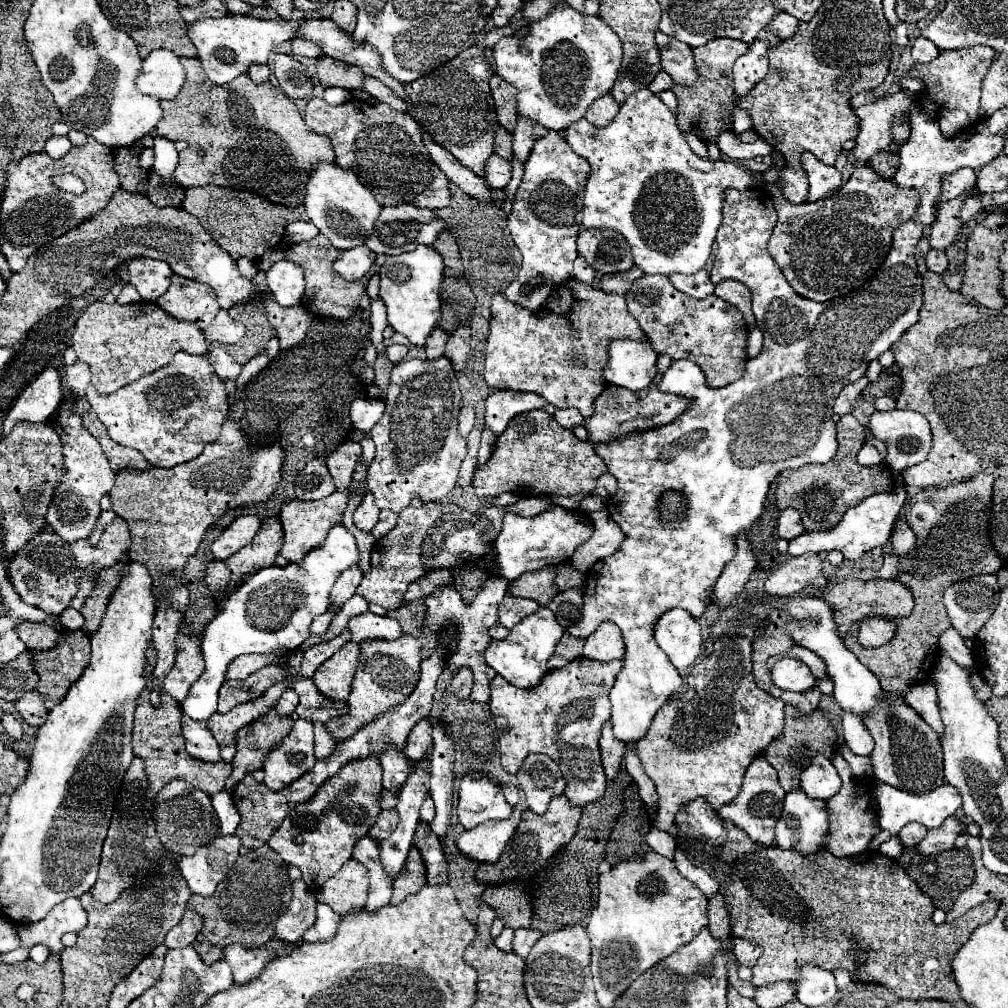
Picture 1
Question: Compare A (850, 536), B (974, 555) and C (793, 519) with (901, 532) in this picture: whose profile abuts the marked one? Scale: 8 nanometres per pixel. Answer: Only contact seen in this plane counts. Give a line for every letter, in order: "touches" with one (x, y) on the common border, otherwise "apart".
A: touches (892, 528)
B: touches (914, 536)
C: apart

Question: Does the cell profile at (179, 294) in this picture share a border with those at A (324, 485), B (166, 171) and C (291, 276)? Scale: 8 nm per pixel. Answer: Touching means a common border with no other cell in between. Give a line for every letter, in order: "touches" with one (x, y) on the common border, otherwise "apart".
A: apart
B: apart
C: apart

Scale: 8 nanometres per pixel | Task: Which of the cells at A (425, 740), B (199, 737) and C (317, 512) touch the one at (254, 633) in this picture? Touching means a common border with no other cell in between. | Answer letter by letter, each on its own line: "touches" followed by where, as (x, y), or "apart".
A: apart
B: touches (192, 718)
C: touches (315, 547)

